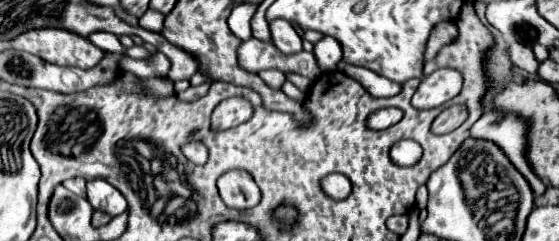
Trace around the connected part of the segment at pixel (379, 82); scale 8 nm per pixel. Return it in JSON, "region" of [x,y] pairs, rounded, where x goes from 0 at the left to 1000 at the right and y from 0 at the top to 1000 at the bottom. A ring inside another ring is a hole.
{"region":[[[612,249],[605,261],[603,282],[606,295],[626,315],[626,324],[633,324],[637,340],[644,340],[648,365],[658,390],[665,390],[669,407],[698,407],[698,398],[716,390],[716,373],[719,373],[716,349],[708,349],[708,340],[701,340],[701,332],[694,332],[694,324],[665,299],[665,290],[621,266]]]}

